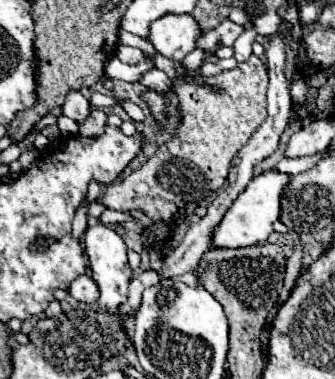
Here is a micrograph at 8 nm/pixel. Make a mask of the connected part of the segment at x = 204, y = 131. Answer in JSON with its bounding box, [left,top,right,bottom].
[103,46,267,222]

